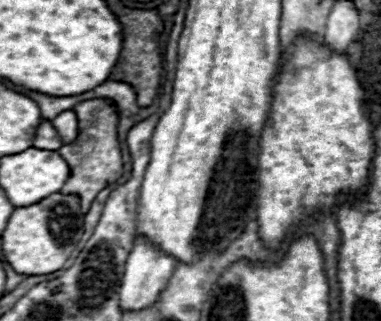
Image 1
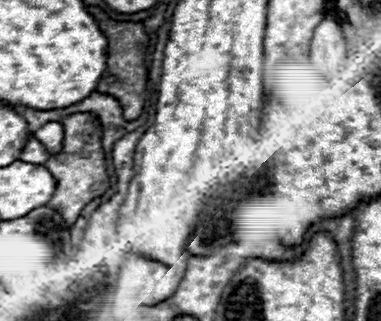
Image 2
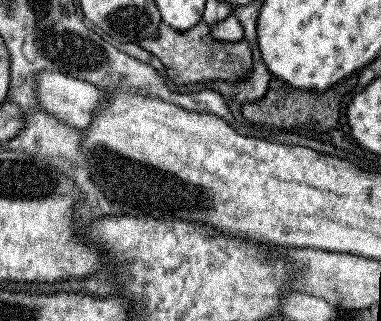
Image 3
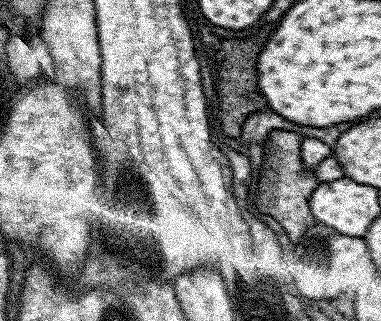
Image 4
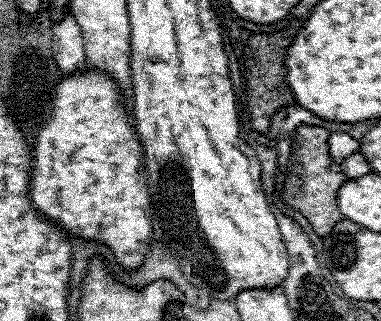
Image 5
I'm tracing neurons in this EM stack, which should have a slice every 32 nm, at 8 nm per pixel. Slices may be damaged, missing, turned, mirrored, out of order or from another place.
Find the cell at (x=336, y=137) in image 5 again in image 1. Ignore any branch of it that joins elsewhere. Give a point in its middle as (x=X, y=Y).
(x=67, y=126)

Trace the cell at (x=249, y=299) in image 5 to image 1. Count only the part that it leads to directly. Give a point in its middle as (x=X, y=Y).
(x=148, y=271)

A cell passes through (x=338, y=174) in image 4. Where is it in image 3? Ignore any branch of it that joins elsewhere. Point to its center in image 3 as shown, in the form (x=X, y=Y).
(x=215, y=11)

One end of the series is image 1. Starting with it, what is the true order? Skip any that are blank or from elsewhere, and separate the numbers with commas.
1, 3, 2, 4, 5

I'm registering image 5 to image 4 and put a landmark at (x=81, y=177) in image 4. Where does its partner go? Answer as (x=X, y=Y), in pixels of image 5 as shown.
(x=124, y=159)

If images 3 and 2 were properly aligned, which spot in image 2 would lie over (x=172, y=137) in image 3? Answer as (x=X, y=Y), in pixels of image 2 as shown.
(x=162, y=189)

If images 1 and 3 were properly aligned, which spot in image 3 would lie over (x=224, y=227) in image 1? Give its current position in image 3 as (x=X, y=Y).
(x=117, y=182)

